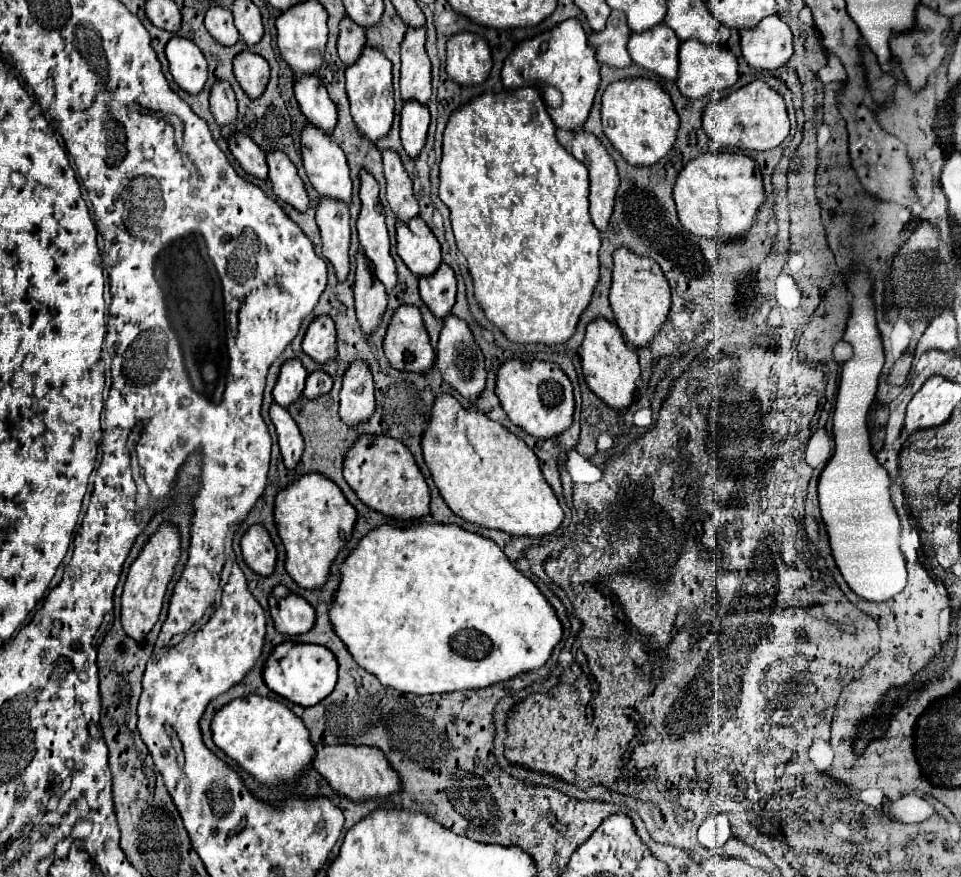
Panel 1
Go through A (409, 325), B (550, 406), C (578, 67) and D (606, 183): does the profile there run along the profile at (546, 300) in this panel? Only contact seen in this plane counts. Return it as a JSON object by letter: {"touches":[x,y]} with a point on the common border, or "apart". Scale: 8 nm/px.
{"A":"apart","B":"apart","C":{"touches":[519,88]},"D":{"touches":[588,189]}}

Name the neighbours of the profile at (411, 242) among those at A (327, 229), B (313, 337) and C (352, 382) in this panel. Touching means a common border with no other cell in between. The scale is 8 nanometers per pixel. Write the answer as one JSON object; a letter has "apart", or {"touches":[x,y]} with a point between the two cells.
{"A":"apart","B":"apart","C":"apart"}

